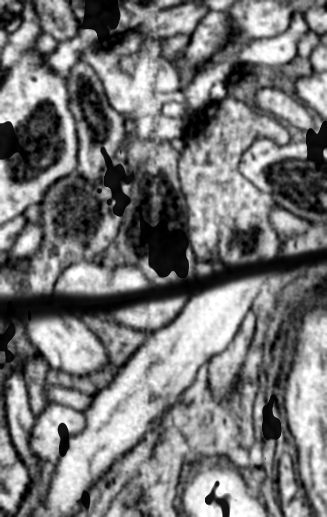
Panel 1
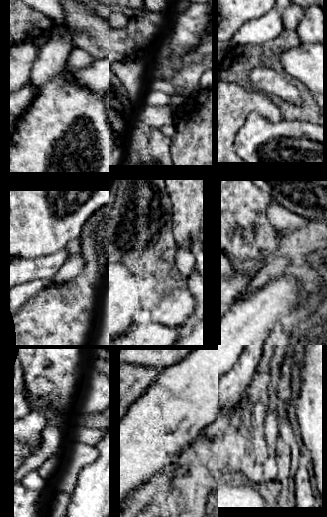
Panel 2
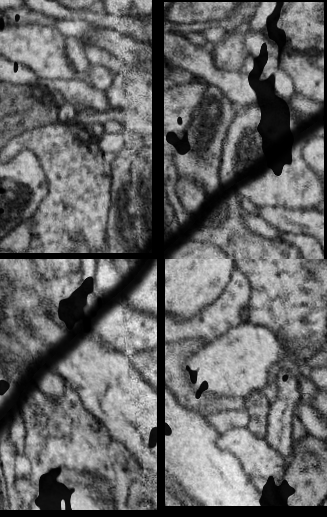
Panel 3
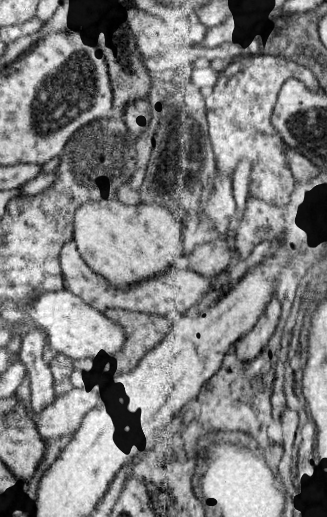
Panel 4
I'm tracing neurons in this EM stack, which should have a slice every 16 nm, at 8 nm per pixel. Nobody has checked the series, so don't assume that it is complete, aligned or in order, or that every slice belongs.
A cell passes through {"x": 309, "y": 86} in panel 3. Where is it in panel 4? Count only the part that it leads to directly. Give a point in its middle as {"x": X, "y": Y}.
{"x": 18, "y": 7}

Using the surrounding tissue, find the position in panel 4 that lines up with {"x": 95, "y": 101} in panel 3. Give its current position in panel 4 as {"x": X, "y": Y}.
{"x": 218, "y": 36}

